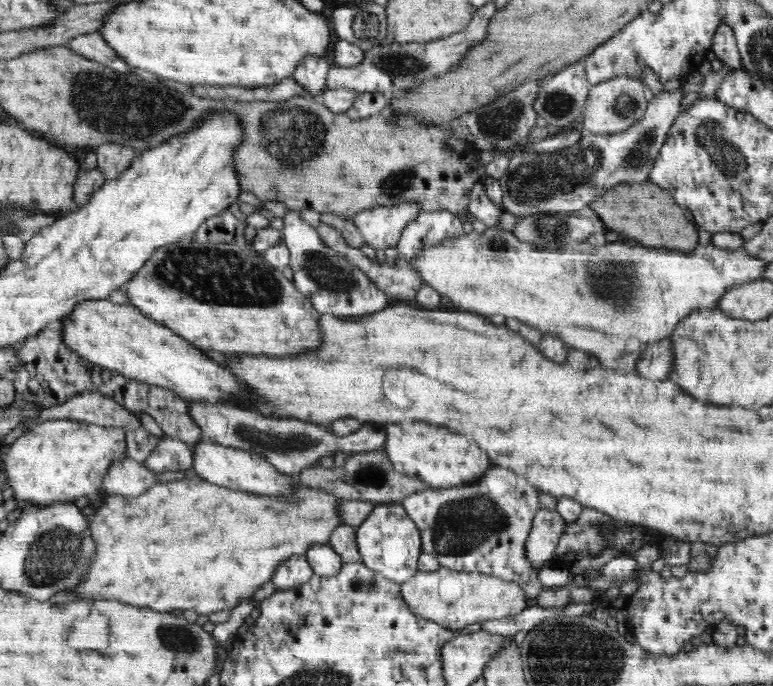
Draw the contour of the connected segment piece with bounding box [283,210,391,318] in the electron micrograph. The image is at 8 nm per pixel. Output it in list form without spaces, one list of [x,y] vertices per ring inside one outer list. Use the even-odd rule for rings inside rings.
[[[290,210],[283,218],[284,244],[290,253],[292,281],[311,300],[319,314],[358,318],[386,309],[391,303],[388,295],[376,287],[360,267],[350,263],[340,252],[325,246],[316,227],[308,225],[299,213]]]

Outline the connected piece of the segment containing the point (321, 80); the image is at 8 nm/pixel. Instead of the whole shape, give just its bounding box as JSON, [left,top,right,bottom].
[293,57,329,99]

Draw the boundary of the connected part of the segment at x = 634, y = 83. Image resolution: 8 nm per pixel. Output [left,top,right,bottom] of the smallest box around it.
[583,76,647,136]

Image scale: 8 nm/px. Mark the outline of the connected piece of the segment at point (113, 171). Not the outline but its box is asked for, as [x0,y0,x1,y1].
[94,143,137,181]

